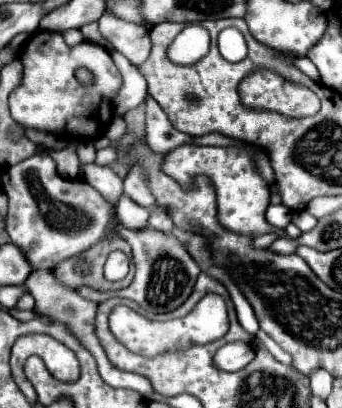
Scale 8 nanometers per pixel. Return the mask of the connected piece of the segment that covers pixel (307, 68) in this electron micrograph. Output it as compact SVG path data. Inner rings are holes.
M285 56L282 57L284 60L289 60L289 63L293 63L295 67L299 67L305 75L309 75L311 79L313 77L319 77L319 71L317 71L317 67L307 59L307 57L301 57L297 59L287 59Z

